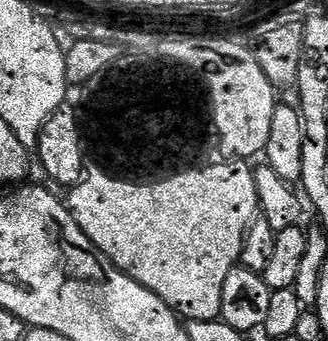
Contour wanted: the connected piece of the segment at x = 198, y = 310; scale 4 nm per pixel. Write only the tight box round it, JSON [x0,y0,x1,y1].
[67,161,259,321]

